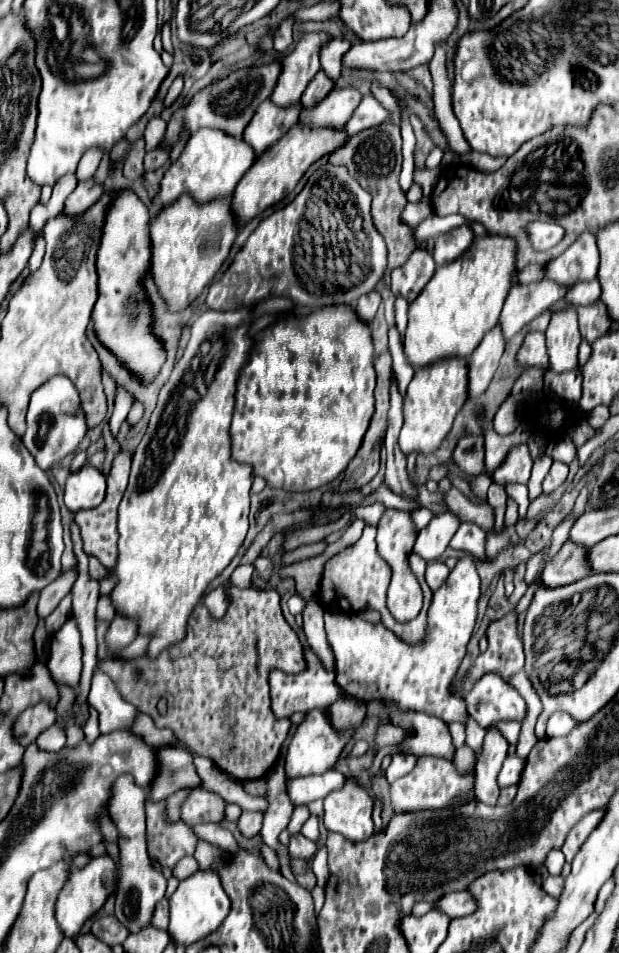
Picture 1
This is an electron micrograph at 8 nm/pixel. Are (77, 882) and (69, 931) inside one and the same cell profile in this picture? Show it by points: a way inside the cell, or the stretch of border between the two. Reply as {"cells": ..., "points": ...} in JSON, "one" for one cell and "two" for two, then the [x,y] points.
{"cells":"one","points":[[72,907]]}

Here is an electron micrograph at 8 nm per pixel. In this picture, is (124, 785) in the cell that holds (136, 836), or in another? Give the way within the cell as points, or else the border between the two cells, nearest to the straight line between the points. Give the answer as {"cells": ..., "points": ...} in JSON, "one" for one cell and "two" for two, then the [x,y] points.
{"cells":"one","points":[[128,811]]}

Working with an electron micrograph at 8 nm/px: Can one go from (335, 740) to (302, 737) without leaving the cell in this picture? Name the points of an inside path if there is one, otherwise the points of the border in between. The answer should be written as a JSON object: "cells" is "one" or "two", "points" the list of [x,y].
{"cells":"one","points":[[323,754]]}

